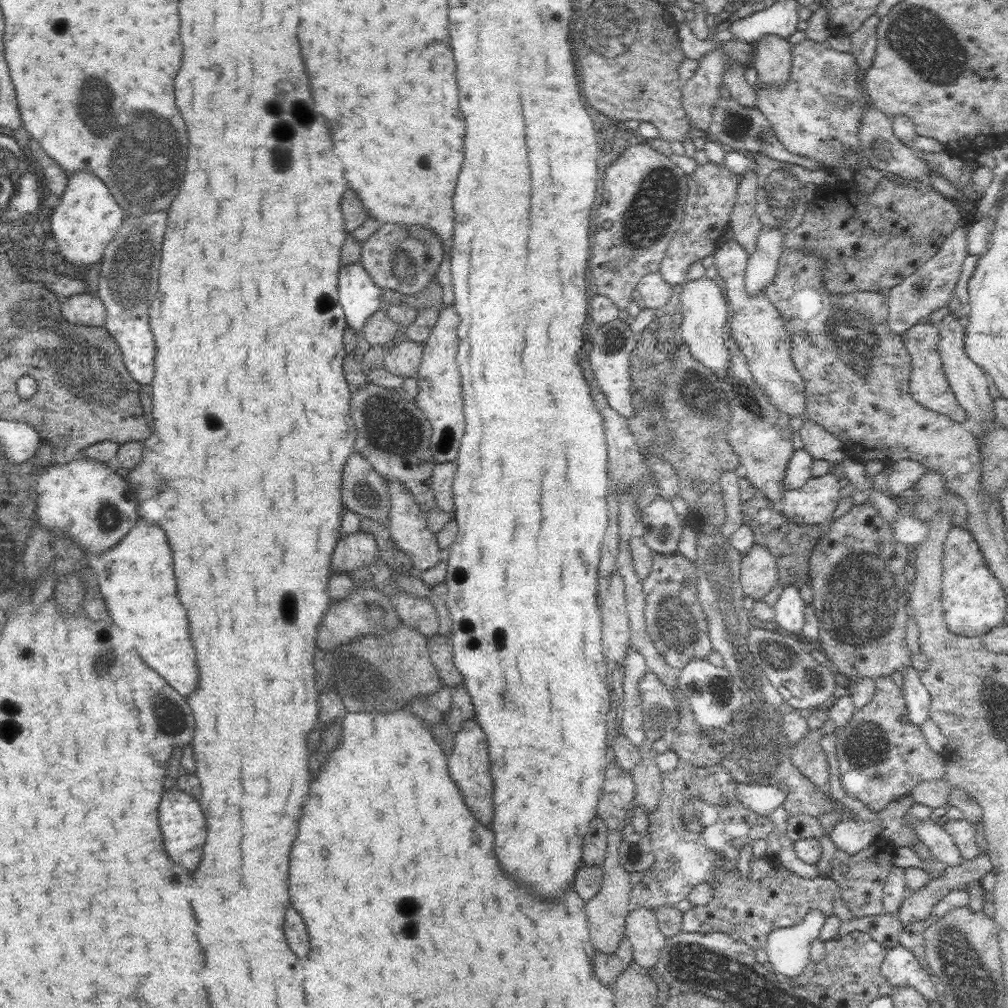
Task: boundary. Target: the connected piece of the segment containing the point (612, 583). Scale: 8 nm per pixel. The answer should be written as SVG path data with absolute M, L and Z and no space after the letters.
M613 572L605 592L601 592L601 598L597 598L597 608L601 616L601 646L605 660L621 666L627 648L631 646L631 632L625 610L625 586L617 572Z

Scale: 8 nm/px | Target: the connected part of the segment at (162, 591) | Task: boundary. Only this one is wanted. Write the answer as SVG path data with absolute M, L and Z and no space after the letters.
M139 518L129 534L125 534L125 538L111 550L103 554L85 552L83 558L97 574L107 614L111 618L115 616L113 626L119 630L137 630L137 638L135 632L131 638L137 642L137 648L143 646L141 652L147 656L145 664L153 668L167 686L187 698L197 684L195 652L189 640L185 608L175 596L171 552L161 528L157 524L147 526L147 522Z

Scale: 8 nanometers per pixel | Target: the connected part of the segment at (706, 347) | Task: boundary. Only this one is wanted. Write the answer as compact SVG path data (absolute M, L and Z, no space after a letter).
M699 278L695 282L685 280L681 284L681 294L677 294L675 302L679 304L679 310L683 314L683 322L679 328L679 334L683 338L683 342L687 344L691 356L703 364L703 368L711 370L713 374L727 376L729 368L731 368L731 356L729 356L729 348L727 348L727 334L725 334L725 318L727 318L727 306L725 300L717 288L717 284L709 278Z

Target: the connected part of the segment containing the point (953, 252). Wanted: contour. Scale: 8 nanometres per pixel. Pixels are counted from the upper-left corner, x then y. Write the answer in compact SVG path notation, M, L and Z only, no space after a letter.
M957 226L943 240L941 248L937 250L937 254L933 258L929 258L921 268L917 268L913 274L909 274L897 286L891 288L891 294L887 298L889 300L889 318L887 318L889 330L895 332L897 336L903 336L911 326L925 320L933 310L947 308L949 298L959 282L963 262L967 256L969 256L969 252L967 252L967 228Z

